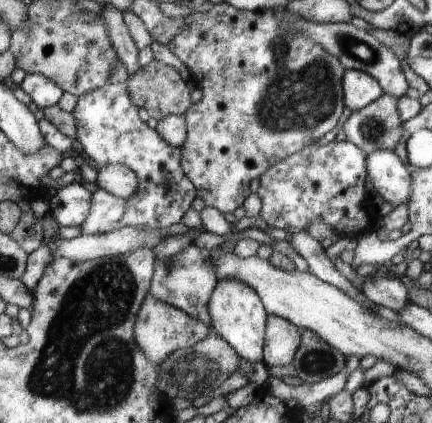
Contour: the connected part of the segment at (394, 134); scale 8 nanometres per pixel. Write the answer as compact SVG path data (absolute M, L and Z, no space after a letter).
M386 95L363 109L354 111L341 128L346 139L365 153L376 149L393 151L402 137L398 97Z

